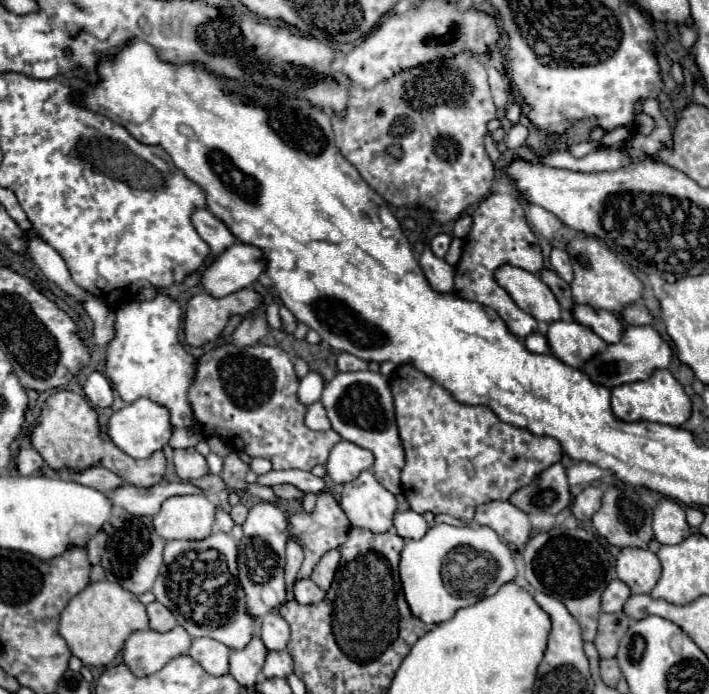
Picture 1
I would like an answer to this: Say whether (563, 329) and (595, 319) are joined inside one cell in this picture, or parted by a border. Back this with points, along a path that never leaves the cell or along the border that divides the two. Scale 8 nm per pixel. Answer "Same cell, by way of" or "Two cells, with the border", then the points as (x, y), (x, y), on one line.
Two cells, with the border (567, 317), (593, 330), (593, 332), (595, 332), (595, 334), (597, 334), (599, 338), (602, 338), (606, 342), (606, 345)

